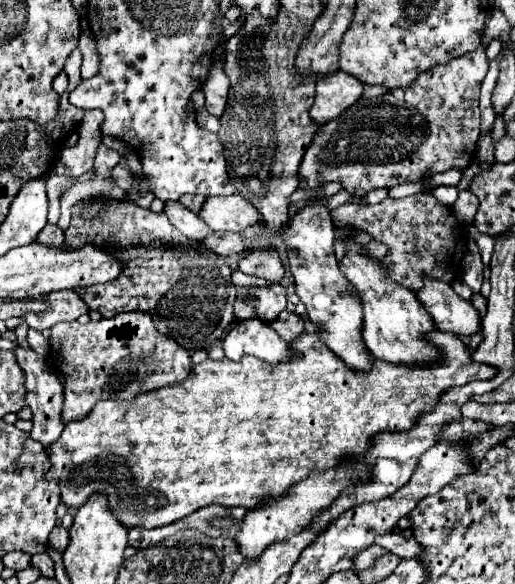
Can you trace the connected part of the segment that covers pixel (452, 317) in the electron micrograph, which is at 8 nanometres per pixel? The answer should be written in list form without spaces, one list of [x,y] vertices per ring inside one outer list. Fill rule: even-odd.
[[[424,280],[424,288],[418,292],[418,300],[434,318],[440,332],[452,332],[456,336],[472,336],[480,332],[480,312],[470,300],[460,298],[450,284],[440,280]]]

